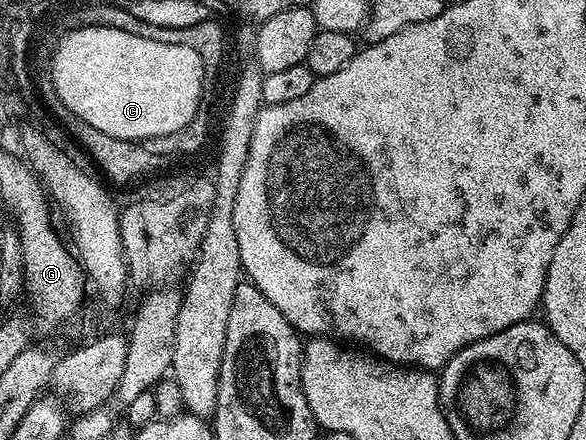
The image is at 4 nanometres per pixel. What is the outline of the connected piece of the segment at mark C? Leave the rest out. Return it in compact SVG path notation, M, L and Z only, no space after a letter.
M81 27L80 30L68 30L62 36L51 60L53 86L61 104L65 104L73 116L81 116L85 124L93 124L97 132L142 143L151 137L180 133L193 120L199 103L205 98L203 62L191 47L149 40L109 27Z

